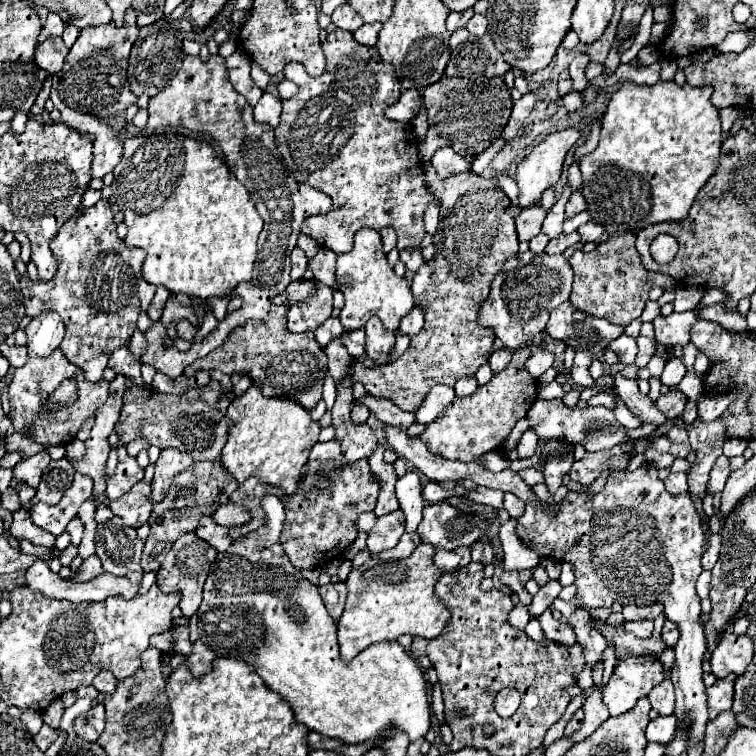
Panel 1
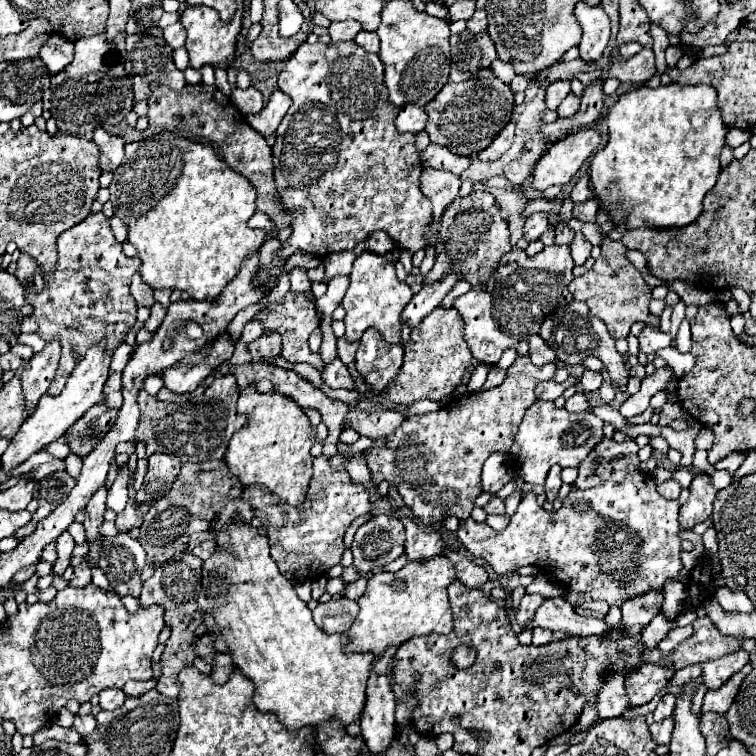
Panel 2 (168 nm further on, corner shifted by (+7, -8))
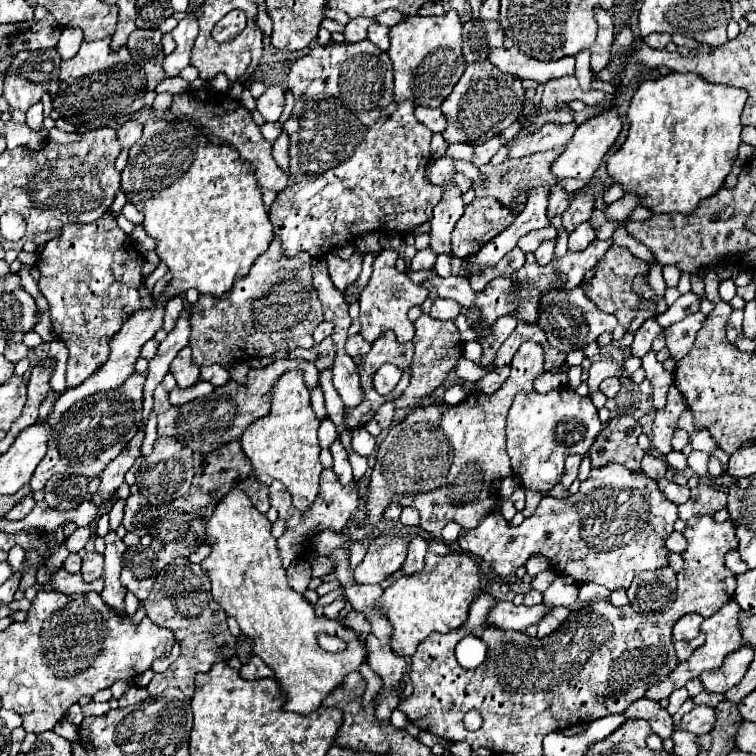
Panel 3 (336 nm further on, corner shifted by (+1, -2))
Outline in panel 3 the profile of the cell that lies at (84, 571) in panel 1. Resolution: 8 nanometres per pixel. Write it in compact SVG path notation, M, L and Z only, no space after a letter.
M86 552L82 558L82 576L84 582L94 582L102 576L102 566L104 566L104 558L98 552Z

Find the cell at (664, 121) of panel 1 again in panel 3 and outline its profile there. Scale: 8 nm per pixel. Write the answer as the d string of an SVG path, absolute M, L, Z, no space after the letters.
M670 72L658 80L642 82L628 108L628 138L614 156L608 156L606 168L610 178L620 182L626 192L636 192L642 206L654 214L690 214L700 200L714 196L722 188L732 162L738 158L738 146L742 144L740 114L746 98L746 90L710 84L700 74Z

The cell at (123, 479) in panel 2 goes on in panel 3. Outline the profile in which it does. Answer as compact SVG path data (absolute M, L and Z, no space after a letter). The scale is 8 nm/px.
M124 500L116 502L114 508L112 508L112 512L110 512L110 528L112 528L112 530L116 530L116 528L120 526L122 516L124 516Z

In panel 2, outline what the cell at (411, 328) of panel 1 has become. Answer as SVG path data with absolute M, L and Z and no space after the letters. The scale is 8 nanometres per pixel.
M448 274L444 280L440 280L438 284L432 284L428 288L422 288L418 294L414 294L414 298L410 300L410 304L402 310L400 320L408 326L408 328L416 328L440 302L442 298L452 290L452 286L458 282L458 274Z

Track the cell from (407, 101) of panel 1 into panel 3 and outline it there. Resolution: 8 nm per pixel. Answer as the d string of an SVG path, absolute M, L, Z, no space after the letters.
M416 108L416 120L422 122L424 126L428 126L432 132L444 132L446 130L446 118L442 114L440 108Z

